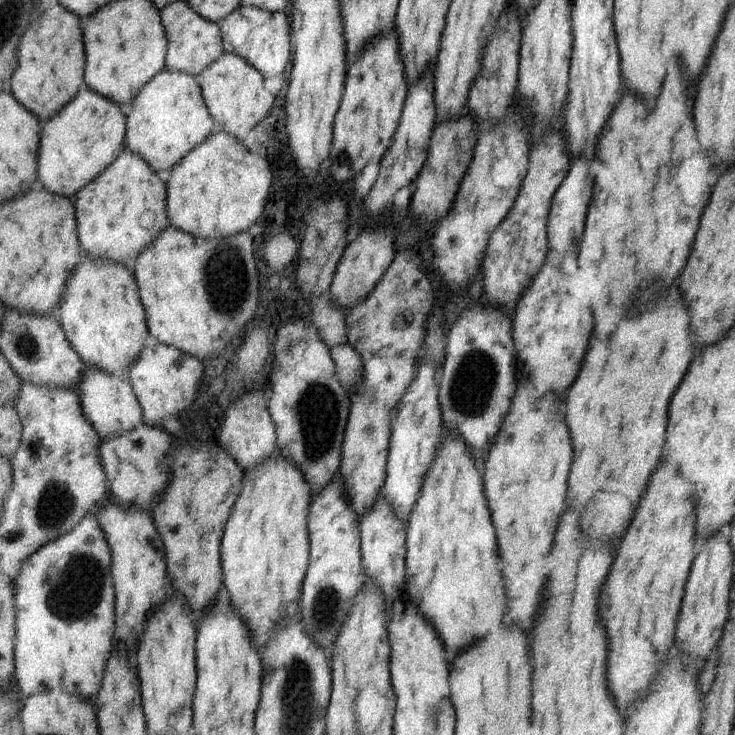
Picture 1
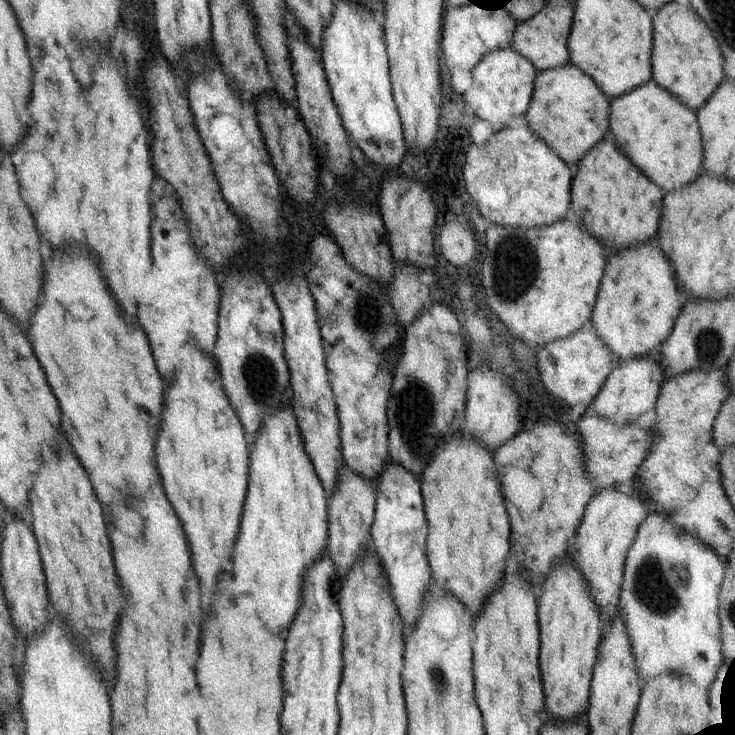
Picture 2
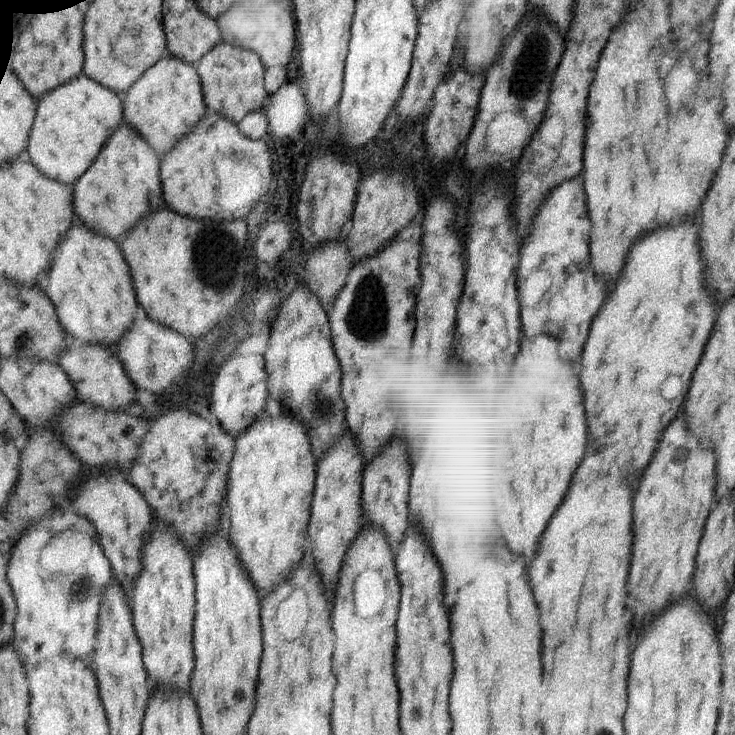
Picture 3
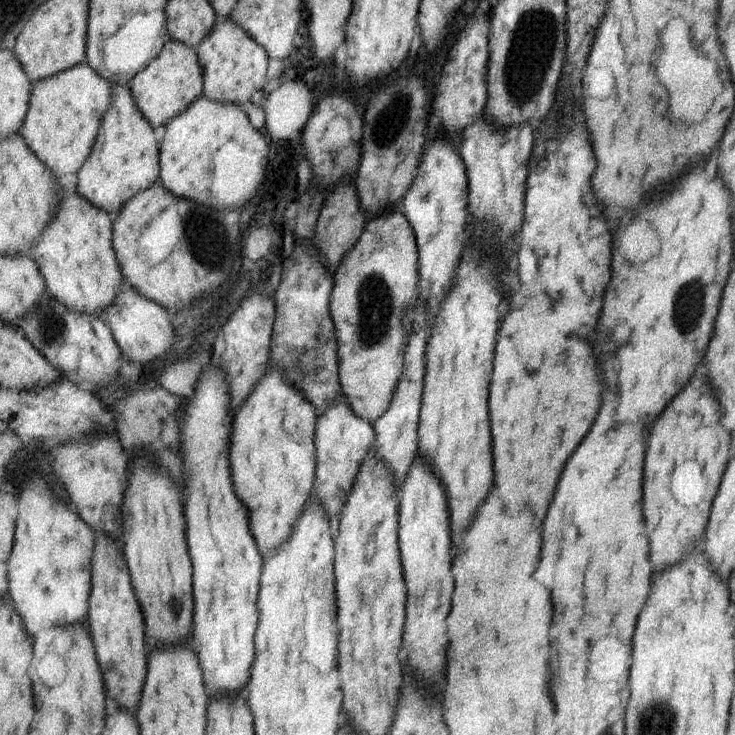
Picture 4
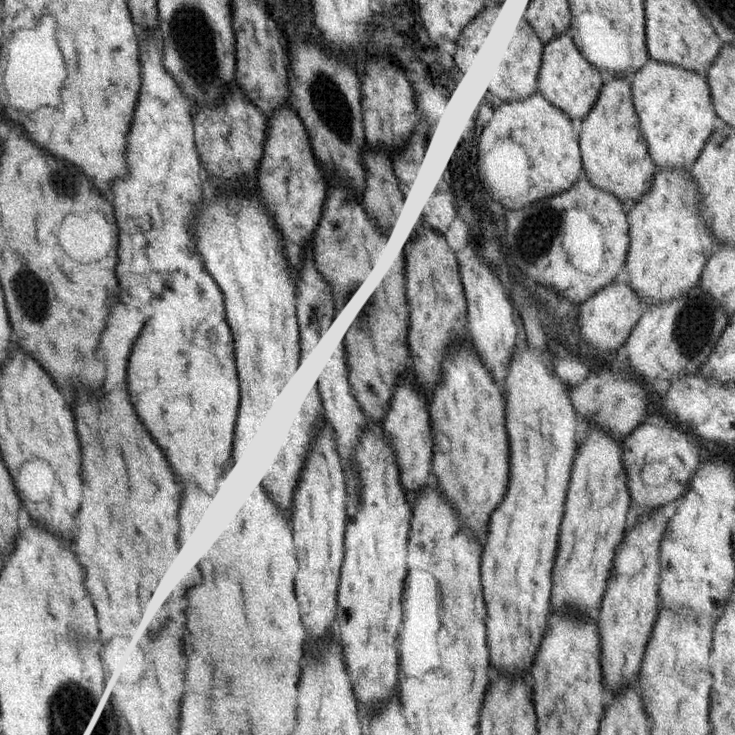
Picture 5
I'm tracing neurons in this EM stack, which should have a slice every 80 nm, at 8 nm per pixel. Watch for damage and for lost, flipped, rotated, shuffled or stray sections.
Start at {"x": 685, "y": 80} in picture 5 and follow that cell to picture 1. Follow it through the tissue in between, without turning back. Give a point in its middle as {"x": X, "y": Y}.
{"x": 77, "y": 147}

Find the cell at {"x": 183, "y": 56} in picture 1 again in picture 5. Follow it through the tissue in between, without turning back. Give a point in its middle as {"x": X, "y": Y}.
{"x": 547, "y": 13}

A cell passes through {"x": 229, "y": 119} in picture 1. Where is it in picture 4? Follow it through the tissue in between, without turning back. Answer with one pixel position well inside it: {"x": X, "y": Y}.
{"x": 235, "y": 68}

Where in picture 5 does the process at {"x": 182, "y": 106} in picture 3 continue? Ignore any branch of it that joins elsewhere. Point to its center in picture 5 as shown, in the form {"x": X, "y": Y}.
{"x": 562, "y": 76}

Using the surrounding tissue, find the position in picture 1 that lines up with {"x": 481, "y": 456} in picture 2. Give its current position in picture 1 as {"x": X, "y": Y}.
{"x": 253, "y": 456}

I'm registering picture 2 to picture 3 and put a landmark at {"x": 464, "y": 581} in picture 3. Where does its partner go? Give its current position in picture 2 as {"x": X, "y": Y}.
{"x": 270, "y": 581}

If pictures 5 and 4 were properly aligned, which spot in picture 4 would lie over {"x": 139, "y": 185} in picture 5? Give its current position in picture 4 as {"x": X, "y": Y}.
{"x": 586, "y": 190}

